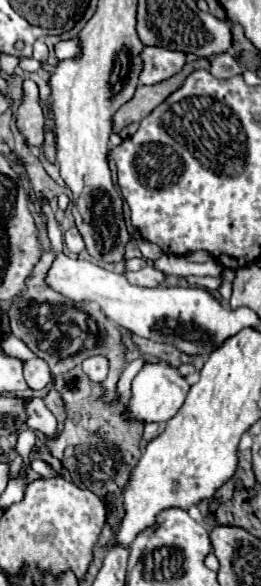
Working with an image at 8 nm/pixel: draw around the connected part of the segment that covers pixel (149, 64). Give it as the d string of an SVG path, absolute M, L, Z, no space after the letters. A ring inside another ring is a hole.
M144 46L142 58L144 58L144 70L140 74L140 84L164 82L174 74L178 74L186 62L186 54L150 46Z

